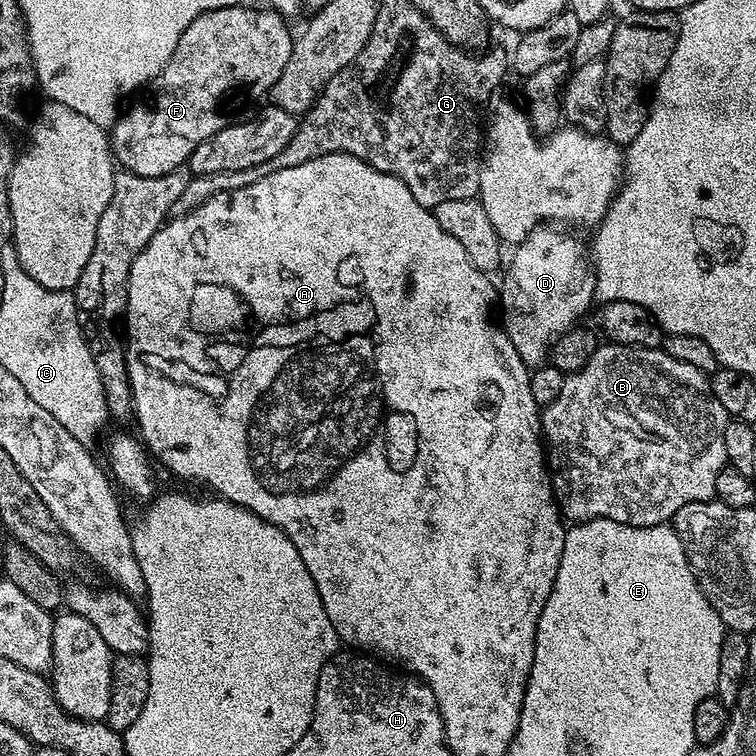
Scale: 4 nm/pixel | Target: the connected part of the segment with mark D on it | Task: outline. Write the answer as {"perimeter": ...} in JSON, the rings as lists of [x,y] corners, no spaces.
{"perimeter":[[[541,226],[534,229],[523,242],[515,245],[513,252],[516,253],[508,264],[504,285],[501,288],[499,285],[498,288],[498,304],[499,307],[500,304],[504,307],[504,320],[502,319],[504,333],[508,335],[510,342],[514,343],[514,348],[529,368],[541,367],[547,361],[553,342],[573,327],[579,321],[576,320],[579,316],[586,315],[592,300],[597,299],[596,273],[589,249],[587,252],[583,242],[575,240],[571,234],[573,235],[571,231],[561,230],[556,226]]]}

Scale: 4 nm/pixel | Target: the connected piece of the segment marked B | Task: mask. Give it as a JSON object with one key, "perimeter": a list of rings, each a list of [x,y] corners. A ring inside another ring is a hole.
{"perimeter":[[[601,343],[590,354],[590,362],[582,366],[582,370],[567,373],[562,382],[562,391],[554,402],[543,405],[540,413],[540,431],[546,449],[546,463],[552,477],[552,492],[560,505],[560,515],[565,521],[584,524],[587,520],[609,520],[622,522],[639,528],[649,528],[655,524],[668,524],[672,515],[682,506],[690,502],[706,502],[715,497],[714,481],[728,464],[726,454],[726,438],[724,431],[730,417],[722,410],[722,402],[714,398],[712,381],[705,373],[694,370],[694,366],[686,366],[686,362],[678,362],[678,358],[670,358],[663,347],[635,348],[625,344]]]}

